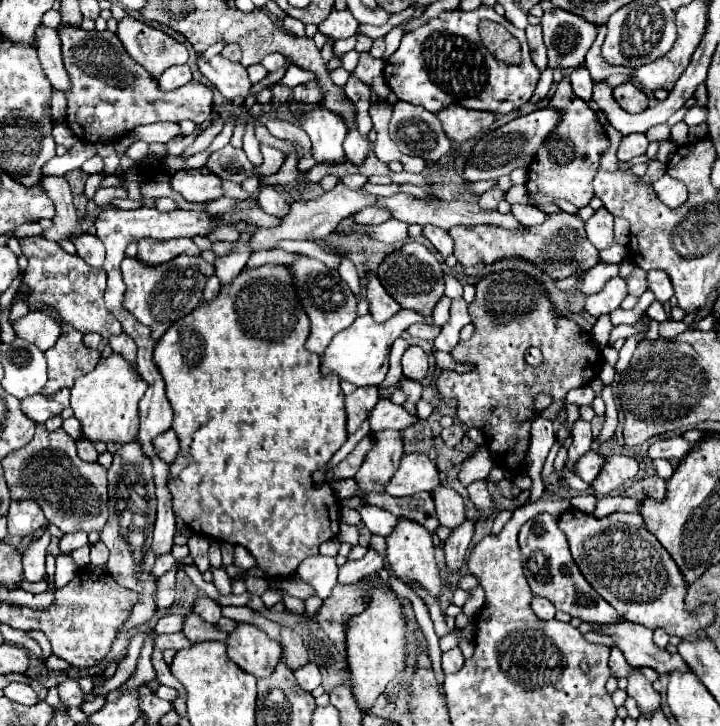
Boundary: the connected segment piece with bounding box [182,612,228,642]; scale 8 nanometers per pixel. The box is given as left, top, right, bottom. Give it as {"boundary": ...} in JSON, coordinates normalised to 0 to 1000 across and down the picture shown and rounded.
{"boundary":[[[269,843],[258,848],[258,860],[256,860],[253,871],[261,876],[264,884],[283,884],[283,882],[306,882],[306,884],[311,884],[317,879],[317,871],[303,868],[297,860],[289,860],[278,848],[272,848]]]}

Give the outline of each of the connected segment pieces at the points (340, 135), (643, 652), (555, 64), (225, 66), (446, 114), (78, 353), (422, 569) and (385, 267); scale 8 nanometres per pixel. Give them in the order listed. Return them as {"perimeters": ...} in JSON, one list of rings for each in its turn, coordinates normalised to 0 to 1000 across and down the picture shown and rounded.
{"perimeters":[[[[436,149],[422,160],[419,176],[433,193],[433,215],[447,226],[478,218],[475,196],[483,183],[472,160],[461,160],[453,149]]],[[[858,854],[856,860],[822,860],[828,873],[847,876],[853,887],[864,895],[869,912],[875,917],[903,917],[914,928],[936,926],[936,923],[956,923],[947,904],[928,901],[925,895],[911,893],[906,884],[906,868],[889,860]]],[[[769,11],[767,17],[756,17],[753,44],[756,44],[756,61],[761,66],[761,94],[756,102],[767,102],[772,94],[803,94],[811,88],[814,72],[819,69],[819,63],[828,52],[828,33],[822,33],[794,17]]],[[[297,77],[289,85],[275,80],[275,94],[294,113],[294,118],[306,124],[306,129],[311,129],[317,138],[347,129],[350,116],[344,110],[342,94],[333,85],[322,85],[308,77]]],[[[617,149],[617,154],[611,154],[608,163],[614,168],[619,187],[628,196],[647,196],[678,182],[689,165],[689,157],[650,154],[647,149]]],[[[89,449],[89,463],[64,485],[67,496],[67,526],[61,532],[61,543],[83,540],[86,534],[100,534],[103,523],[117,512],[125,512],[136,496],[136,482],[122,482],[114,474],[114,460],[103,452]]],[[[553,713],[553,722],[547,725],[547,730],[536,738],[539,747],[539,771],[542,780],[547,785],[547,791],[561,799],[581,799],[600,821],[611,818],[611,793],[608,793],[608,782],[603,774],[603,749],[600,749],[600,736],[581,719],[567,716],[567,713]]],[[[564,333],[556,344],[542,347],[525,366],[522,372],[531,394],[536,397],[536,402],[558,421],[558,424],[569,424],[578,427],[589,435],[594,435],[600,430],[600,424],[606,421],[606,416],[617,408],[617,372],[611,366],[611,361],[606,358],[606,353],[583,333]]]]}

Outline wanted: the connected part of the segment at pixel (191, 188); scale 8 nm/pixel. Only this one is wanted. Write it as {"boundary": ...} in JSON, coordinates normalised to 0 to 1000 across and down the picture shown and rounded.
{"boundary":[[[264,231],[244,237],[239,242],[239,262],[264,278],[286,278],[308,270],[306,245],[297,242],[289,231]]]}

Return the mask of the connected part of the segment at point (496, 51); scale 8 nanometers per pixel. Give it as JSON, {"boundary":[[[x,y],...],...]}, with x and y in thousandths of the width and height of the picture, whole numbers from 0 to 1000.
{"boundary":[[[669,28],[664,33],[664,44],[675,69],[703,88],[722,88],[722,61],[719,55],[697,36],[681,28]]]}

